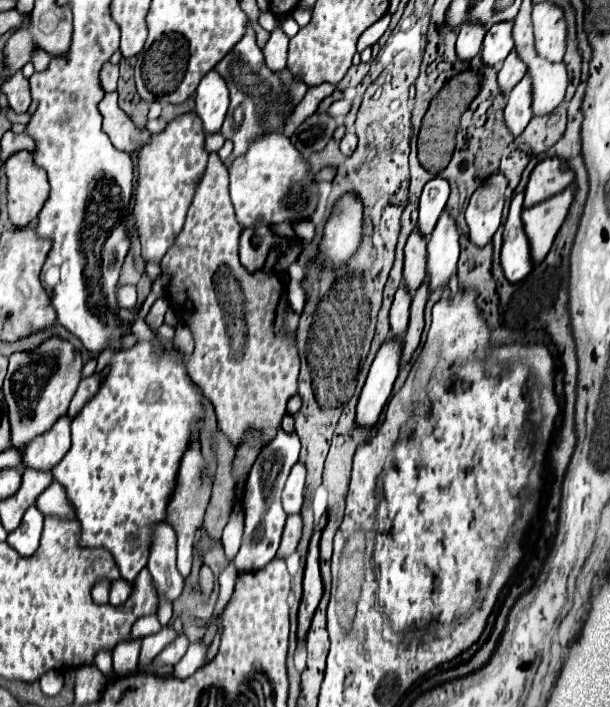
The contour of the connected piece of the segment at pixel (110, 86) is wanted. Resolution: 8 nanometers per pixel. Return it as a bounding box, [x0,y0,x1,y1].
[100,62,118,92]

